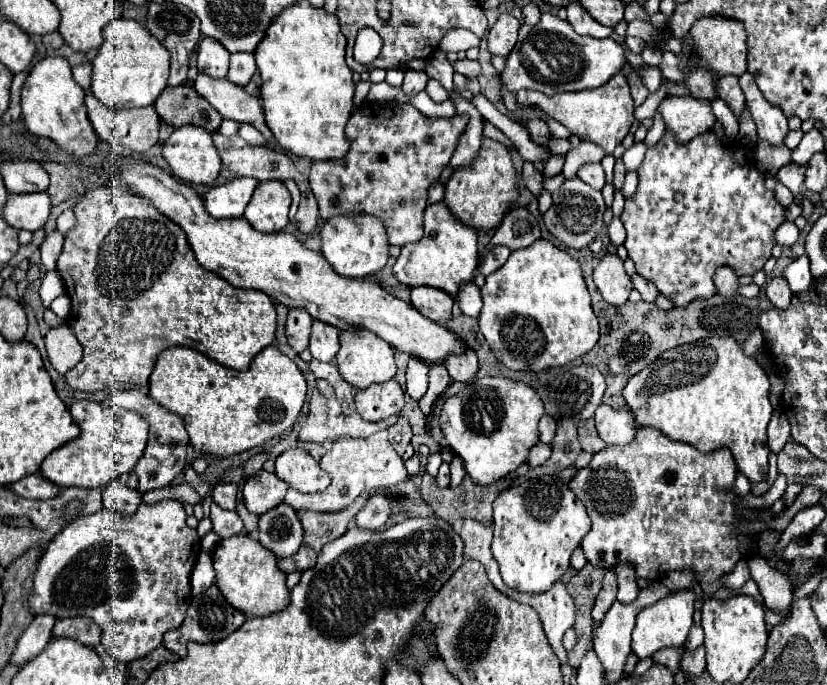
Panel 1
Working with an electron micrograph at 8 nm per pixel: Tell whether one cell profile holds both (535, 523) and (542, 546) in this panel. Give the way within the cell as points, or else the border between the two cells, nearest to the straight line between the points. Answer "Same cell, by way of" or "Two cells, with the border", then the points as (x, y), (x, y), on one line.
Same cell, by way of (538, 541)

